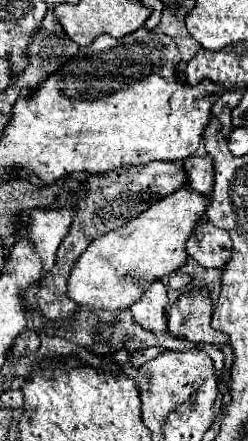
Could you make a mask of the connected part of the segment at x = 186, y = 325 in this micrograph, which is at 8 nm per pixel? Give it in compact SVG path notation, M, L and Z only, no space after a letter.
M205 289L183 293L169 311L169 335L191 343L227 343L227 335L211 327L211 299Z

